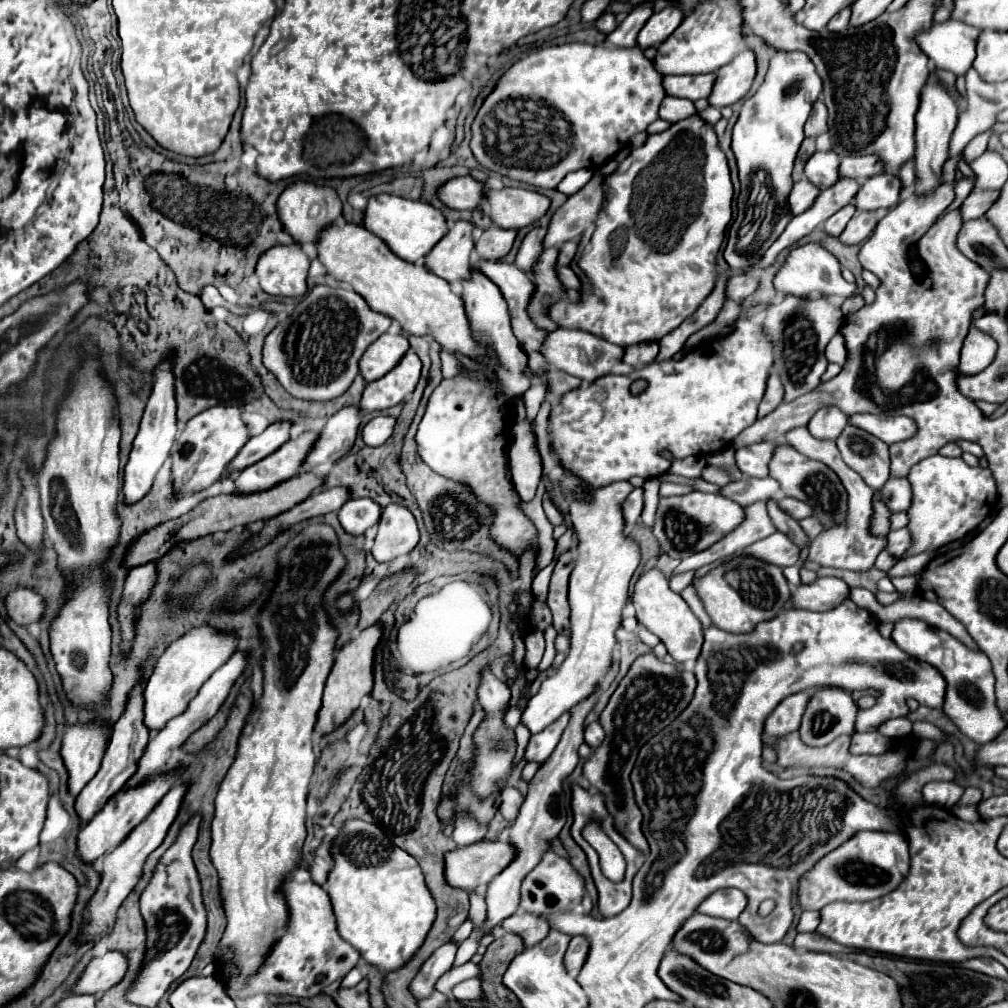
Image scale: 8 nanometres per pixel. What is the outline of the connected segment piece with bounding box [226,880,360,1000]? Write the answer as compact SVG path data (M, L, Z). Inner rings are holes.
M288 880L284 884L284 894L286 894L288 912L290 912L288 926L284 928L274 950L266 958L262 972L254 974L246 982L242 982L238 976L226 982L226 992L234 1000L248 998L260 992L312 998L320 994L322 988L330 986L336 978L346 976L360 958L360 954L338 934L330 896L322 886L314 882L298 884L296 880Z

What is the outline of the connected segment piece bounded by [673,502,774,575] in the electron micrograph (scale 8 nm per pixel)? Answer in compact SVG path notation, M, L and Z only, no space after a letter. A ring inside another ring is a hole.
M758 502L754 506L746 508L746 522L734 530L734 534L728 534L722 538L722 542L710 546L708 550L692 554L690 563L688 559L682 562L673 571L673 575L684 573L698 568L685 568L685 566L704 566L723 559L724 556L732 556L734 552L770 536L774 532L774 524L770 522L770 516L766 512L766 504Z

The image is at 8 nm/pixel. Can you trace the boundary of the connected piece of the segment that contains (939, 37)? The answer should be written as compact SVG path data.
M948 20L944 24L932 24L932 28L918 34L916 40L934 66L952 70L956 76L964 76L976 56L974 48L978 34L980 28Z

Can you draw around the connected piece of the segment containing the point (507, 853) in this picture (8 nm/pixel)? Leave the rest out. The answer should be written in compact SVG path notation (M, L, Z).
M480 840L446 854L446 880L450 886L486 893L487 885L514 858L516 848L510 842Z

